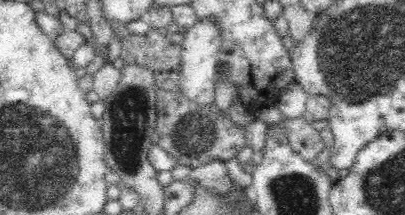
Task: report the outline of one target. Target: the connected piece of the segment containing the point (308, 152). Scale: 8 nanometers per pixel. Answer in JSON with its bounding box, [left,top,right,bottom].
[279,117,326,162]

